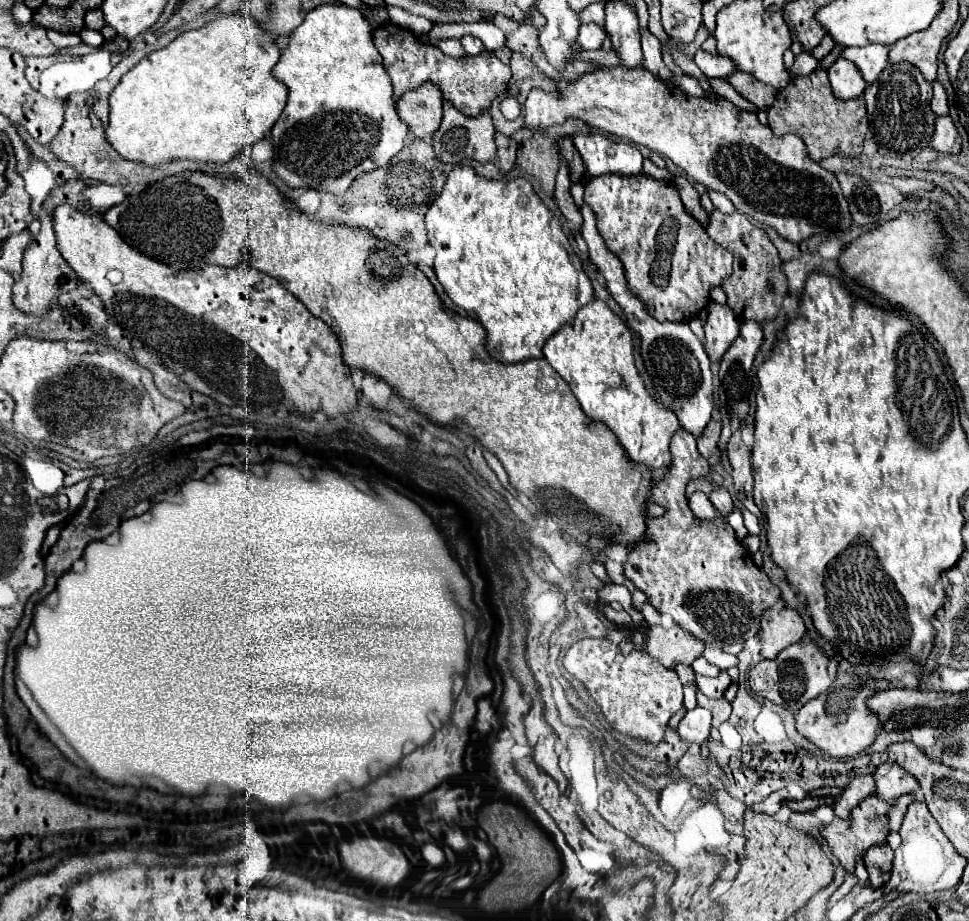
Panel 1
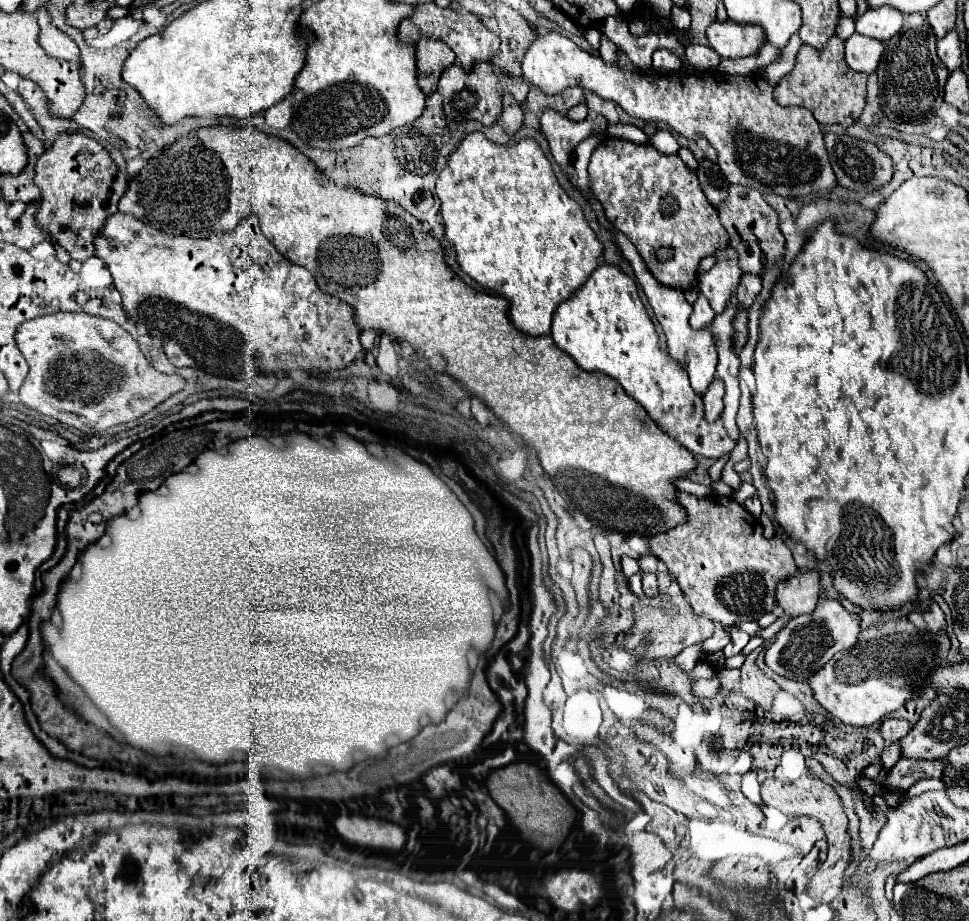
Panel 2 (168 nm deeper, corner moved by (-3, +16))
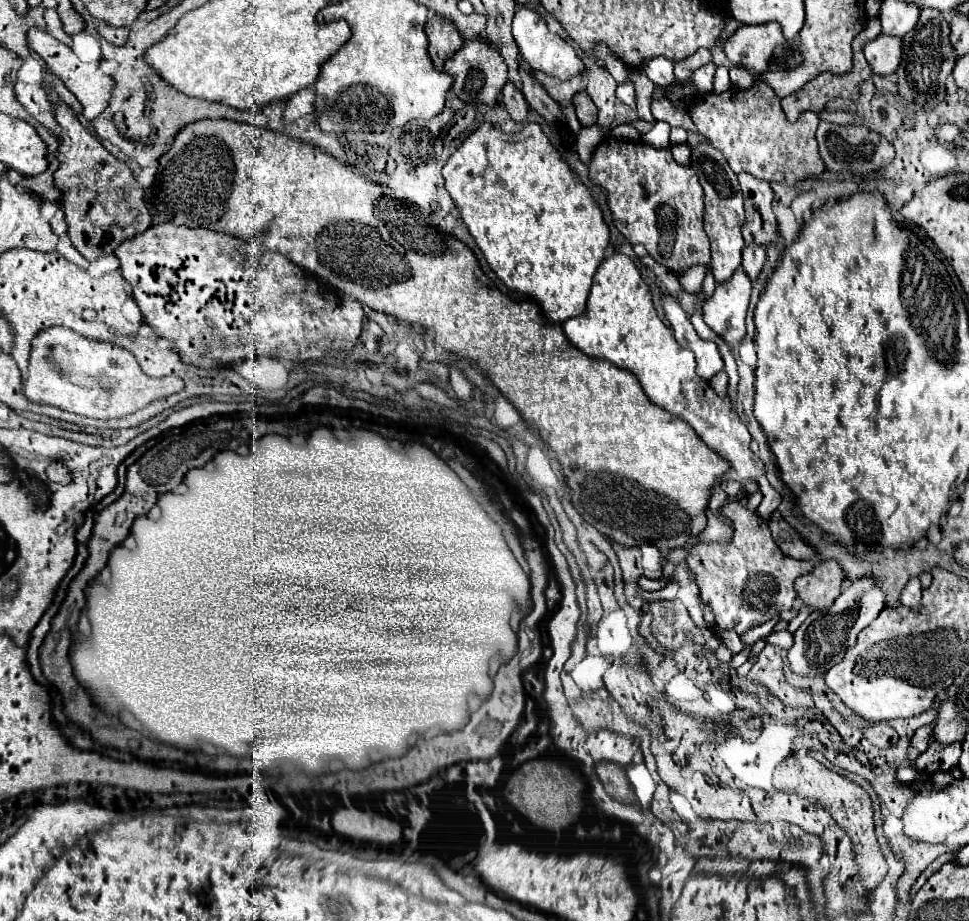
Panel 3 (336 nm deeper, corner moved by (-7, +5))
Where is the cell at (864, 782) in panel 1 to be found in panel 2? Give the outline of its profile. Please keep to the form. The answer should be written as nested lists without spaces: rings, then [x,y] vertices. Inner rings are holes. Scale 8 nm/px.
[[[891,744],[891,746],[885,748],[885,752],[881,754],[881,762],[883,762],[885,770],[891,770],[899,758],[901,758],[901,756],[899,756],[899,744]]]

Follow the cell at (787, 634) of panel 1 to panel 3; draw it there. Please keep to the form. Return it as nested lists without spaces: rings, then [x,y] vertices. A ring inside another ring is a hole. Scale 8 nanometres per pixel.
[[[821,561],[809,575],[803,575],[795,581],[797,599],[811,611],[823,611],[833,605],[841,593],[845,575],[839,561]]]

